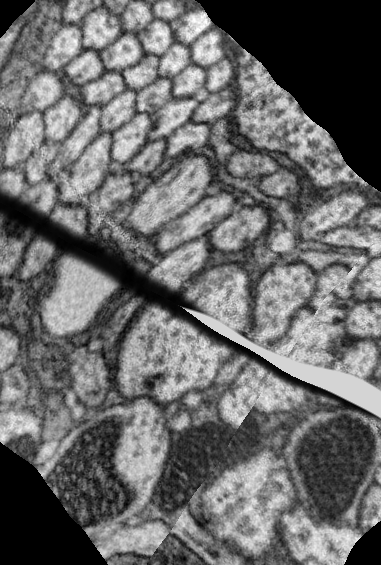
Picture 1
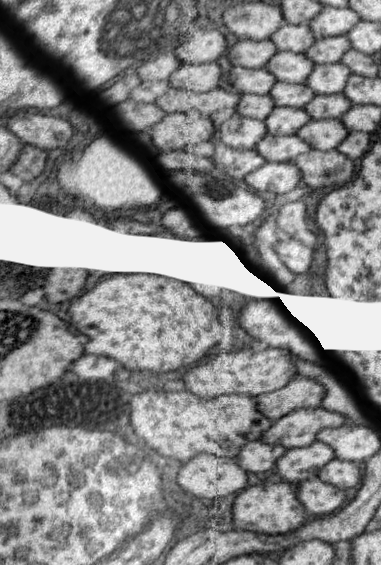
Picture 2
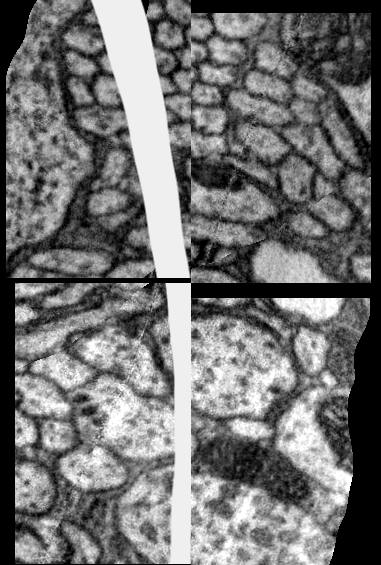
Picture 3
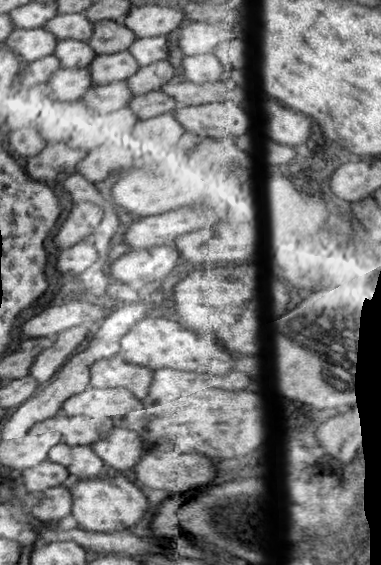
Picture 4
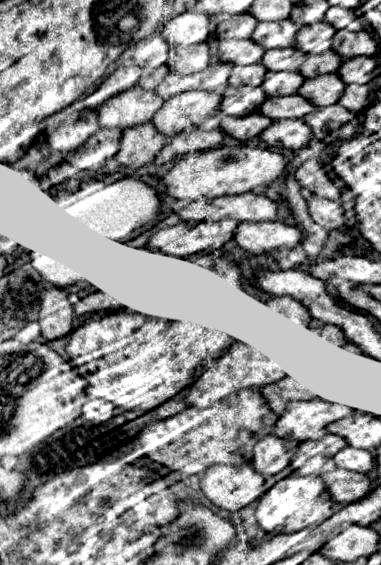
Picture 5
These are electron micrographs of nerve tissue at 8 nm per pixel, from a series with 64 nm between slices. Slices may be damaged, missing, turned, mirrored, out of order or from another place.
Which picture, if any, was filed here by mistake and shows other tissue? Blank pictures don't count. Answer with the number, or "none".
none

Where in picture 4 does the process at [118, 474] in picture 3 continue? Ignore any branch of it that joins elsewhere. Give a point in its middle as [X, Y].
[175, 472]

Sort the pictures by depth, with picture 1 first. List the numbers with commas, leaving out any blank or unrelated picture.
1, 4, 5, 2, 3

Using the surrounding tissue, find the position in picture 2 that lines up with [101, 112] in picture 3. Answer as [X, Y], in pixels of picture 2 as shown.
[320, 161]

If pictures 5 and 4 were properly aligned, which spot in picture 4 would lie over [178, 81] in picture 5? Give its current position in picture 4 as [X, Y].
[227, 90]

